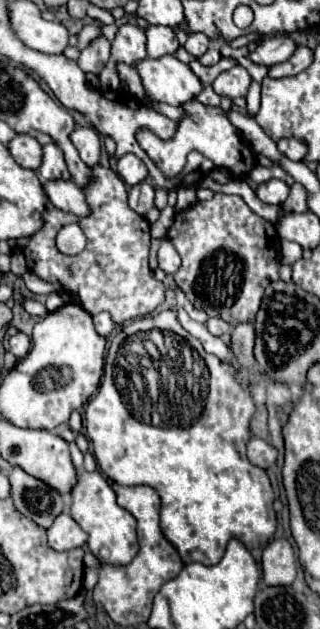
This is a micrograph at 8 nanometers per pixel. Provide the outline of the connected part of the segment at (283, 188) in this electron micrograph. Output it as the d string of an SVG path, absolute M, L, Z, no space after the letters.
M269 180L269 182L259 184L255 194L265 204L281 204L289 196L289 186L285 182L281 182L281 180Z

